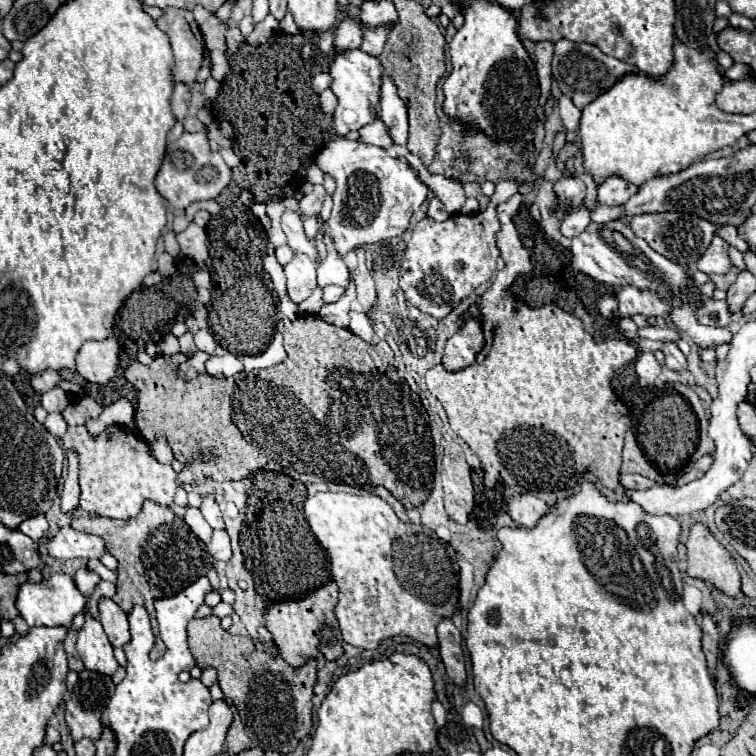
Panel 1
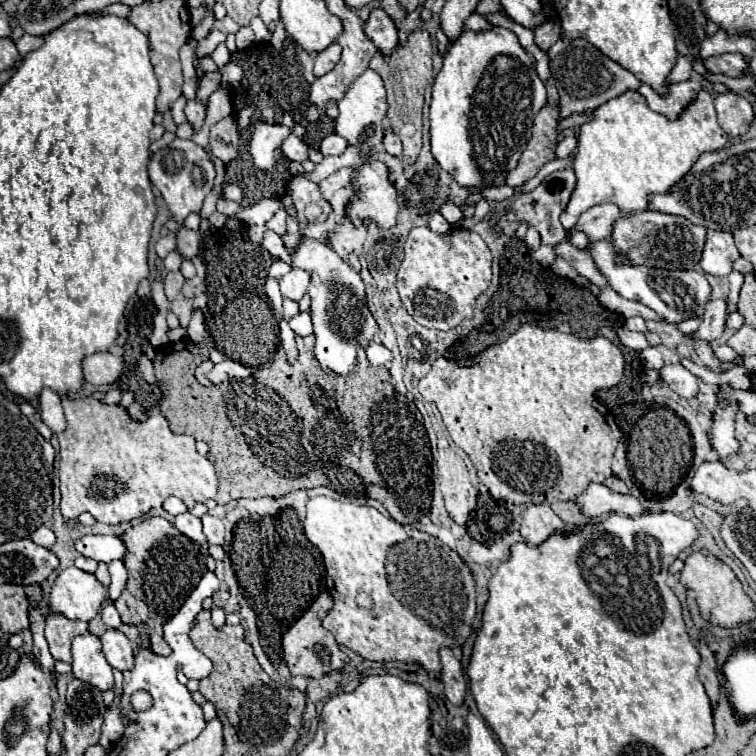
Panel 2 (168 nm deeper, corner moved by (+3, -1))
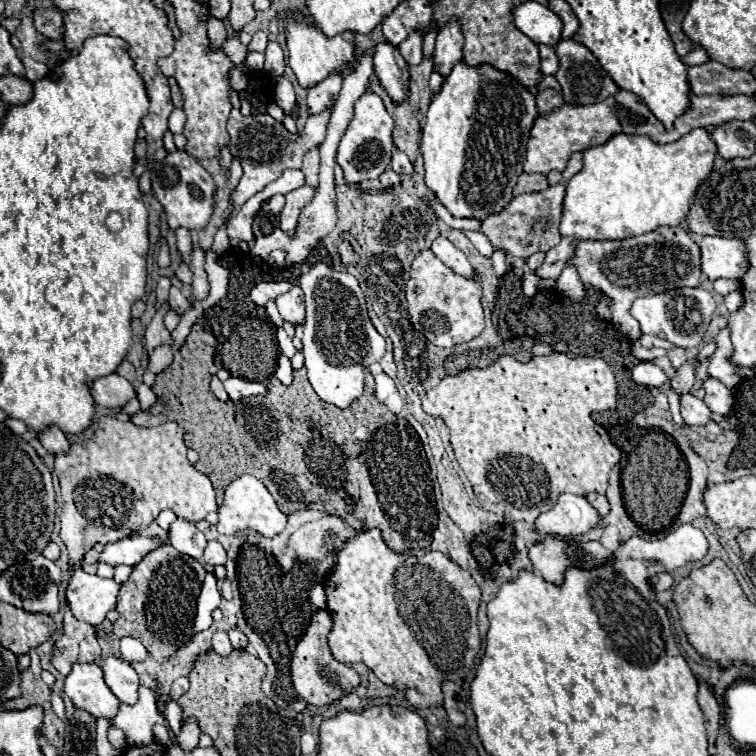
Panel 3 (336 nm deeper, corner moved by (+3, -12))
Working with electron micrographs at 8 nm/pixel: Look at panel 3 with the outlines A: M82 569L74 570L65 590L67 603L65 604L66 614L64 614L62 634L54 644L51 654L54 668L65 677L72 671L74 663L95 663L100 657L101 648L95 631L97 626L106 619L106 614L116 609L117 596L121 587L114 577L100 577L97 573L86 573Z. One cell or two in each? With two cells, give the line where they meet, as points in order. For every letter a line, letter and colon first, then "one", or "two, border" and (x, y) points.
A: two, border (68, 603), (70, 610), (76, 616), (95, 628)

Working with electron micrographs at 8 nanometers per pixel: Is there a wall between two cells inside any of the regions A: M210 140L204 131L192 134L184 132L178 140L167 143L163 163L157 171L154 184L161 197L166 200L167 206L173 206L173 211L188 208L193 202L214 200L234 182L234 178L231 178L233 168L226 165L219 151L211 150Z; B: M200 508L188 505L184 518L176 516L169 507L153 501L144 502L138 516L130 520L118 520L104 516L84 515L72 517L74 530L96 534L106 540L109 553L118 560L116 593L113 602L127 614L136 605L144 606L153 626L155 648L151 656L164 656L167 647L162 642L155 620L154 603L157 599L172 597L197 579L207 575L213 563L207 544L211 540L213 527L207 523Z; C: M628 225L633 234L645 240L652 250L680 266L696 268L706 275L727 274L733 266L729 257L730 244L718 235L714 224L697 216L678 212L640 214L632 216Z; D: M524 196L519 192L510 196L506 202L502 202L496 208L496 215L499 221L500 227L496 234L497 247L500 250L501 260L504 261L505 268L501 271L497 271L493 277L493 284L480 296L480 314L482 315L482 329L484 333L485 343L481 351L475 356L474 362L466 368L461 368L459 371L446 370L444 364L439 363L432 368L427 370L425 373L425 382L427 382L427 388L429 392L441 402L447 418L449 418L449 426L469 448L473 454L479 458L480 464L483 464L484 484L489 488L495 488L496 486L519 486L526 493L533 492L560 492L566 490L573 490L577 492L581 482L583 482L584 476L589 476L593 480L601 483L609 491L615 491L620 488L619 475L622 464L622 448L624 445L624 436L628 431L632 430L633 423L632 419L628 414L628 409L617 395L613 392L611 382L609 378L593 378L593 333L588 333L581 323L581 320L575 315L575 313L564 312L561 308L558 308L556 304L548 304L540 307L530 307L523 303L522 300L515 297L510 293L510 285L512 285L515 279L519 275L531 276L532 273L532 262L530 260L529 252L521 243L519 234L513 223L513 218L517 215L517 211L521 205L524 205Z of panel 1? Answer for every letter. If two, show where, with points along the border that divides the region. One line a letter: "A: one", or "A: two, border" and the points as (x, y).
A: one
B: two, border (183, 518), (182, 520), (192, 533), (206, 545)
C: two, border (716, 231), (708, 246), (695, 262), (695, 267)
D: one

